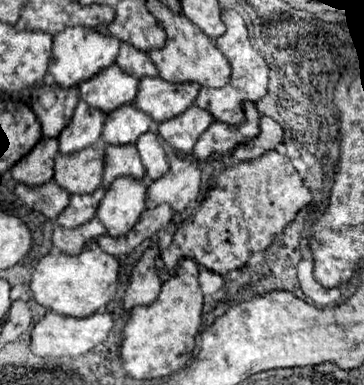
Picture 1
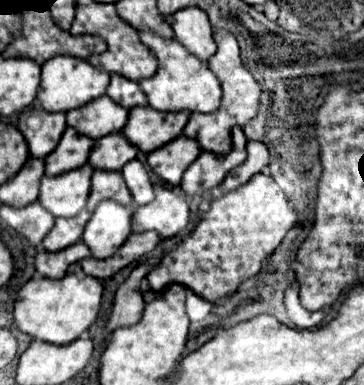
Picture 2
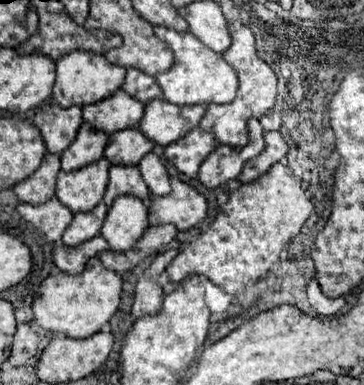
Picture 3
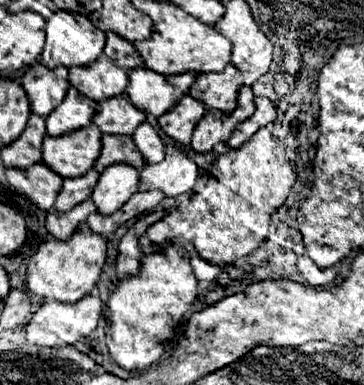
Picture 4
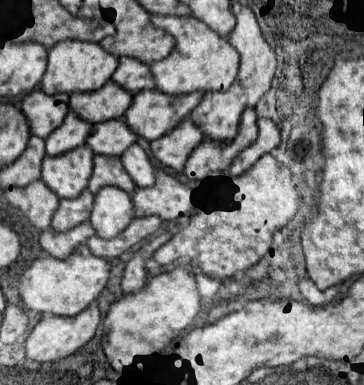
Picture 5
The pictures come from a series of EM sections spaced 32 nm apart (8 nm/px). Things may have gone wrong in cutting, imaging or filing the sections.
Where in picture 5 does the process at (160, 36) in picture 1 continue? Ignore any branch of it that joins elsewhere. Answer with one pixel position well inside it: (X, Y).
(134, 38)

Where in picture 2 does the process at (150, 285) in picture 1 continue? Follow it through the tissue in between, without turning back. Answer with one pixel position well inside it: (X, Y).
(128, 311)

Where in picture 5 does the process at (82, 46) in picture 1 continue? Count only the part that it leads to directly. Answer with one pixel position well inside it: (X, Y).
(72, 67)

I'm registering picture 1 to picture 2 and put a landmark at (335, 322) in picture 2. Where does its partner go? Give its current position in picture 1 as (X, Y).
(354, 297)

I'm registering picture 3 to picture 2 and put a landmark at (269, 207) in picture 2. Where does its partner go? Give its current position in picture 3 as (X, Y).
(287, 196)

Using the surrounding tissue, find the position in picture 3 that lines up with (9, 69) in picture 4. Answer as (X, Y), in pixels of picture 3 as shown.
(20, 111)

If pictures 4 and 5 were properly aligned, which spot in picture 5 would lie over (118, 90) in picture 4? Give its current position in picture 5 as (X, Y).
(118, 112)

